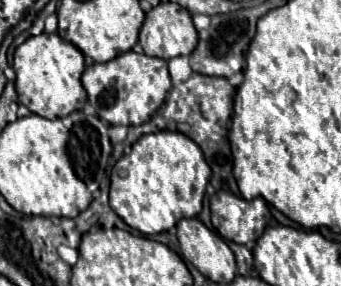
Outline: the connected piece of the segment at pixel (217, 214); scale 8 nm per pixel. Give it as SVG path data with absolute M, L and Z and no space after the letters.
M216 192L210 198L212 226L214 230L230 242L248 244L256 242L268 226L268 204L262 198L244 200L230 192Z

